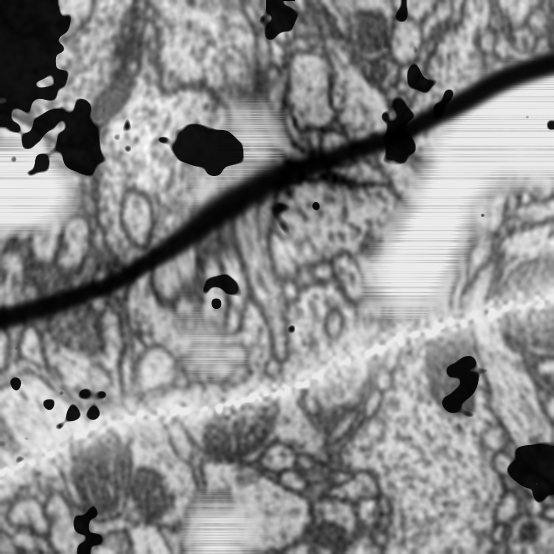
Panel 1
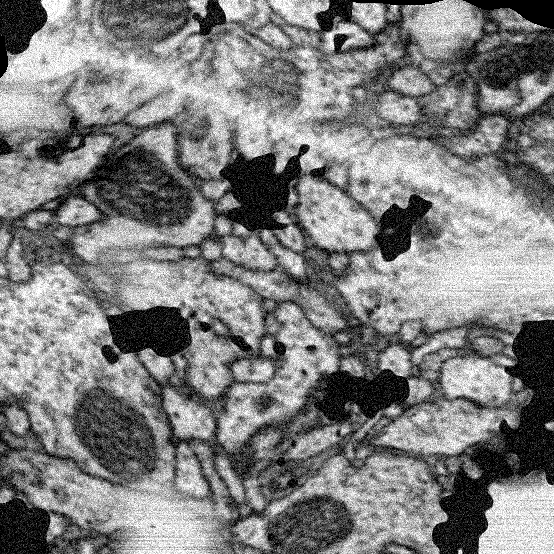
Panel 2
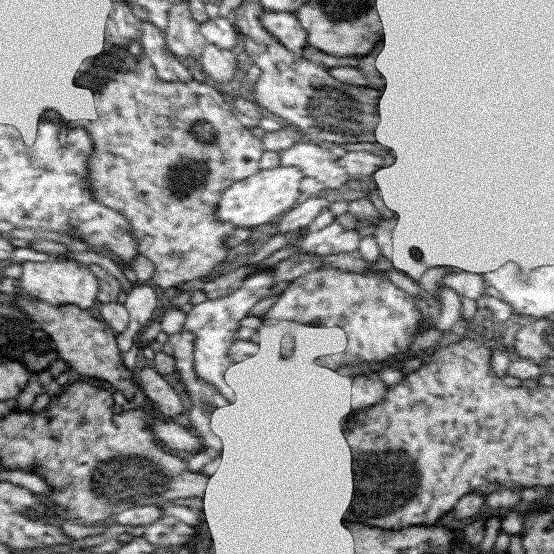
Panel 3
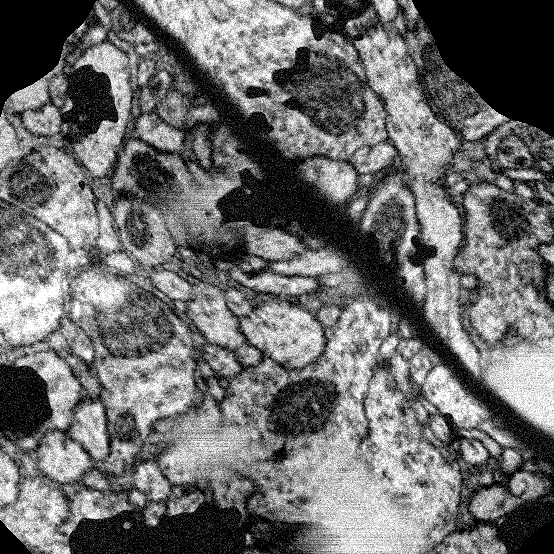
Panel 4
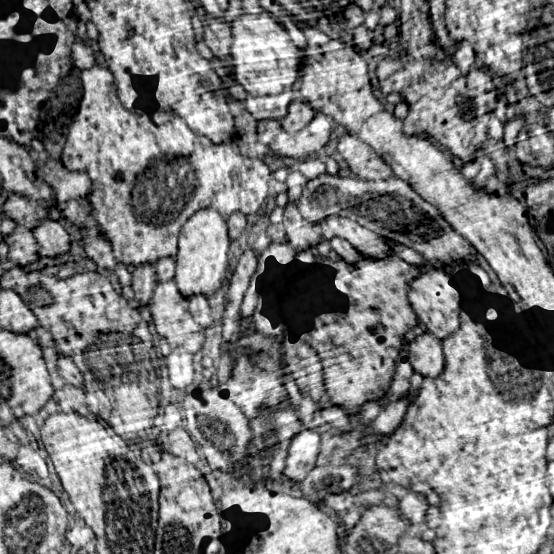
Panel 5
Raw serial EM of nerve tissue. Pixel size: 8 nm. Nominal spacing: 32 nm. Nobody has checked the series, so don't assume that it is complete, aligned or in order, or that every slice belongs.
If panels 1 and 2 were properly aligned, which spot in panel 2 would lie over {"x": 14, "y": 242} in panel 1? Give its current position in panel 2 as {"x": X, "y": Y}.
{"x": 414, "y": 52}

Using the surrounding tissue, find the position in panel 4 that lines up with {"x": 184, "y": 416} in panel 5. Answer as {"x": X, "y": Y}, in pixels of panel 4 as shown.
{"x": 132, "y": 256}

